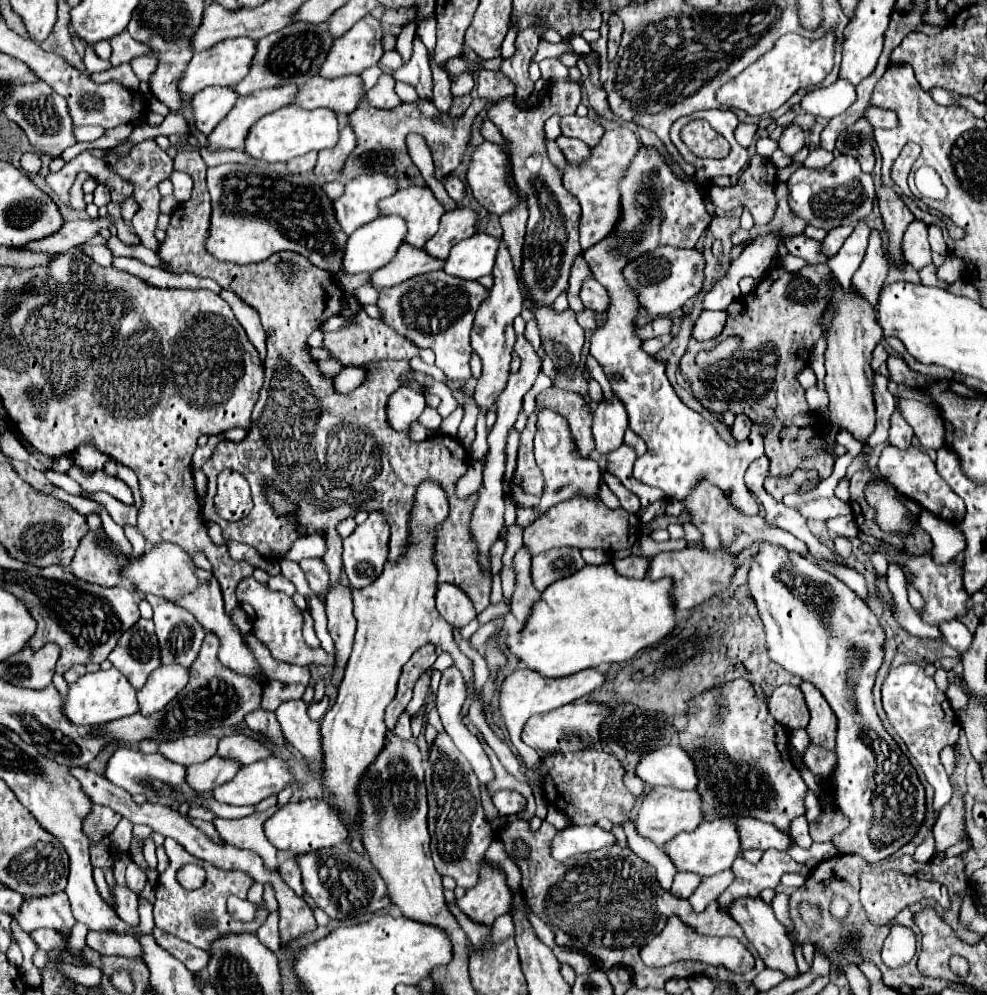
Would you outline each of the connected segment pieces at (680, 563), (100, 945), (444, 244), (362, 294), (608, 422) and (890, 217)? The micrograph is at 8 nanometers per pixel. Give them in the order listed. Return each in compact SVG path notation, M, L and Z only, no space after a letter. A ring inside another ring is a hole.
M690 546L680 549L680 551L662 551L656 557L652 557L648 577L650 579L660 579L666 575L674 577L676 609L692 609L692 607L706 603L708 599L726 591L732 585L734 575L736 575L736 559L738 559L738 555L724 547L716 549L714 553L706 551L706 548Z
M88 931L86 945L100 955L122 955L122 957L140 959L140 961L142 961L142 955L144 955L140 943L134 937L118 935L118 933Z
M456 207L454 211L448 211L442 221L436 235L424 245L426 251L434 257L446 259L450 249L476 233L476 227L480 223L480 213L472 207Z
M363 286L358 288L354 293L356 299L362 304L376 304L379 293L372 286Z
M614 395L610 401L600 401L598 409L594 411L592 433L596 441L596 451L610 453L622 445L624 431L628 429L628 413L622 401Z
M880 187L878 191L878 205L880 205L882 221L884 221L884 231L888 235L890 263L896 269L902 269L906 265L906 257L902 251L902 235L906 227L914 221L914 215L900 201L900 197L892 189L886 189L886 187Z

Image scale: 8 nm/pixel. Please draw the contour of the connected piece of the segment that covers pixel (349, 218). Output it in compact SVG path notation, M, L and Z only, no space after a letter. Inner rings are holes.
M362 173L352 179L346 185L344 195L334 201L336 217L340 219L342 229L350 235L358 227L376 219L380 215L380 199L390 197L396 191L396 179L386 173Z

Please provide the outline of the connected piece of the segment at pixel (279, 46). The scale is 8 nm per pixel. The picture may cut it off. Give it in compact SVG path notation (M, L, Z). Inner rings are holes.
M298 21L292 23L276 33L270 33L268 37L262 37L258 41L258 51L252 61L252 69L244 81L236 85L236 91L240 95L248 95L256 89L266 89L266 87L276 87L276 85L304 85L308 79L320 73L320 65L324 63L324 57L328 55L328 49L332 47L334 37L328 31L328 23L306 23Z

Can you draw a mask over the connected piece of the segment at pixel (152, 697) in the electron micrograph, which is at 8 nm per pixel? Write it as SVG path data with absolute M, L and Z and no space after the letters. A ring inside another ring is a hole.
M180 663L160 665L160 669L150 673L146 685L138 691L140 713L148 715L164 709L164 705L184 689L188 679L190 679L188 667Z

